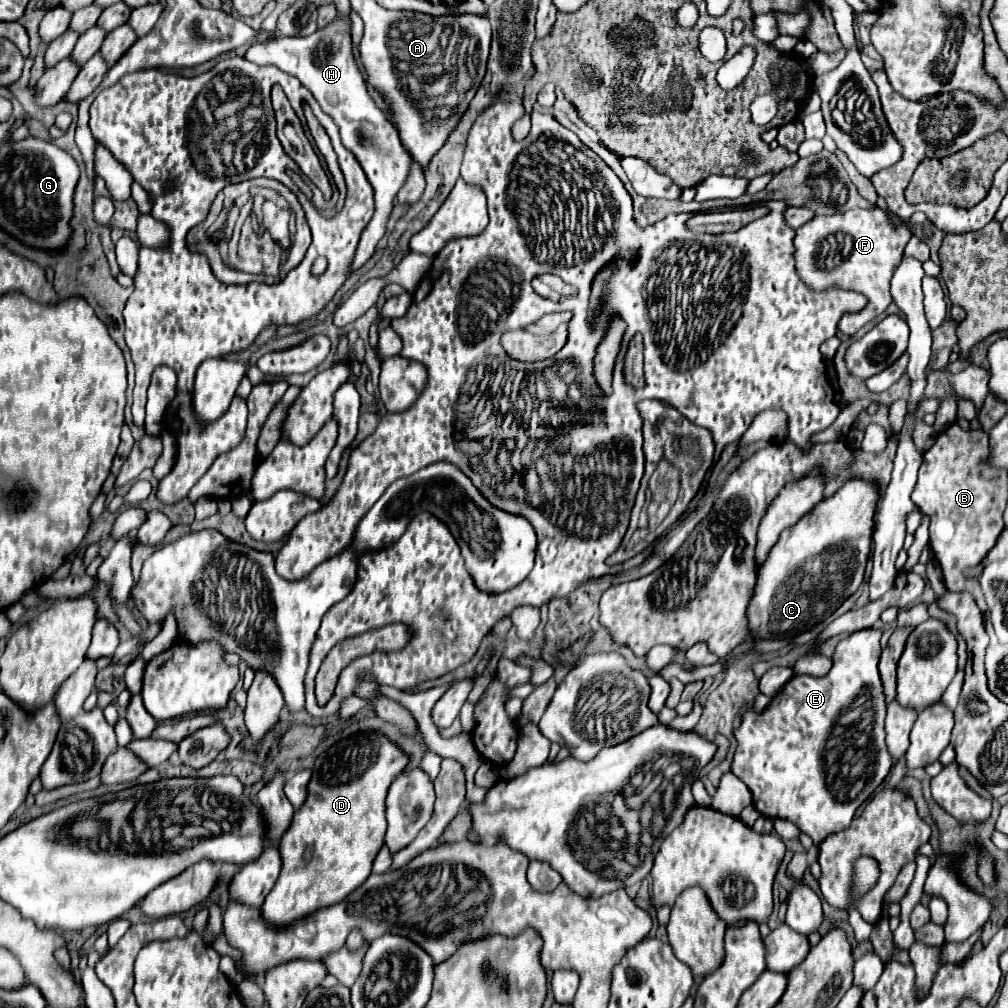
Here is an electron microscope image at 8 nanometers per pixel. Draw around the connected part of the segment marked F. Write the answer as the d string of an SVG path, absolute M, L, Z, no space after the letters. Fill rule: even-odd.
M878 207L876 209L852 209L852 211L836 213L836 215L818 215L810 223L802 225L796 231L796 239L794 239L794 245L796 245L796 269L798 269L798 275L802 277L802 281L806 285L810 285L814 291L818 291L818 289L824 291L830 285L838 285L842 289L860 291L868 299L866 309L862 309L860 313L848 313L838 323L838 329L842 333L854 335L868 321L872 321L874 317L884 313L886 307L892 303L892 295L888 291L890 277L892 277L892 273L899 265L898 263L902 255L904 255L904 247L910 241L910 237L912 237L912 231L906 225L896 227L892 223L892 219Z

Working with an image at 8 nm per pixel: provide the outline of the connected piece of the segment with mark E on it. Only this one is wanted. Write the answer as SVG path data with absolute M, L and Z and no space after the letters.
M878 629L848 635L836 645L834 665L828 675L792 677L760 715L754 715L752 709L744 711L742 723L734 733L738 747L732 759L732 773L752 791L754 807L764 817L792 821L802 833L812 837L814 845L826 839L828 833L846 829L856 809L882 785L892 767L892 757L884 741L886 697L882 697L878 673L880 637L882 633Z

